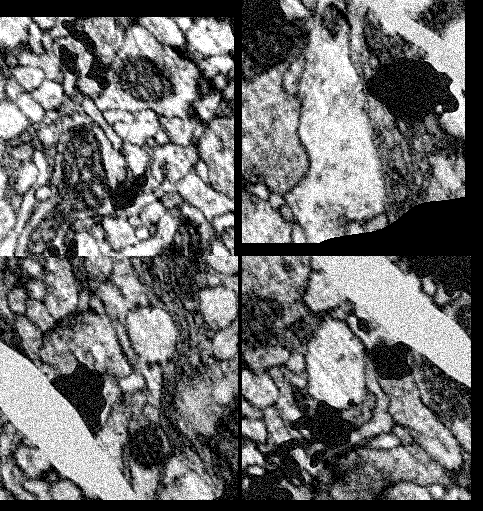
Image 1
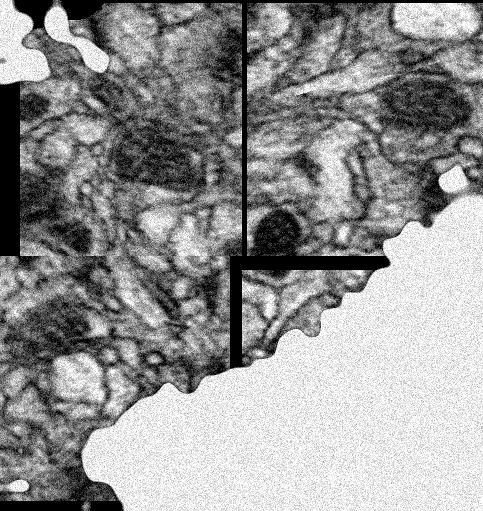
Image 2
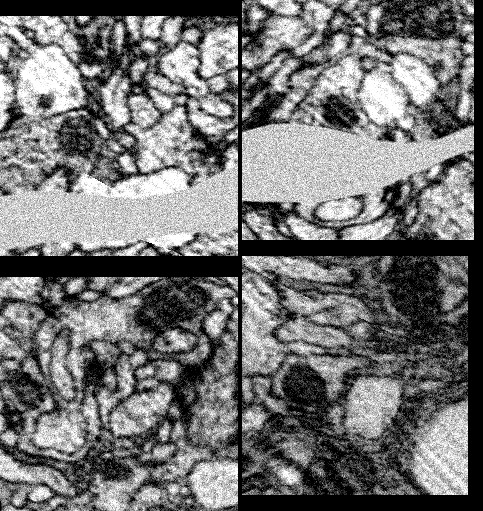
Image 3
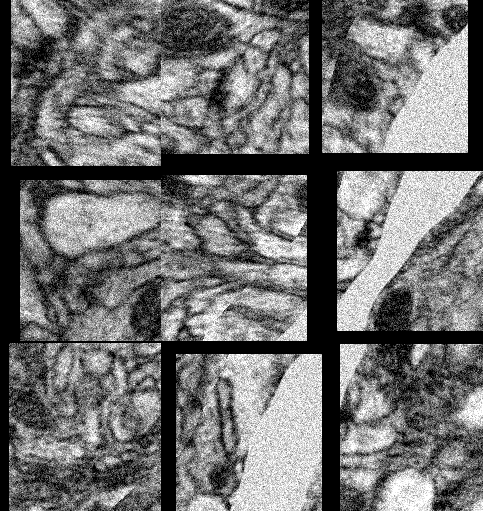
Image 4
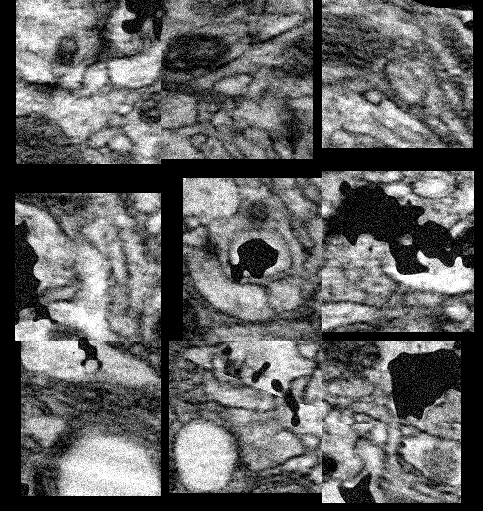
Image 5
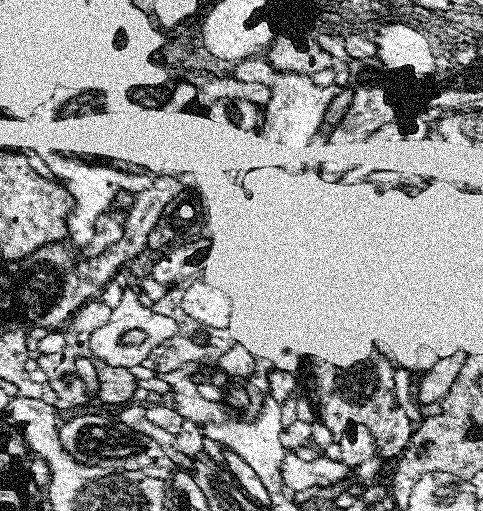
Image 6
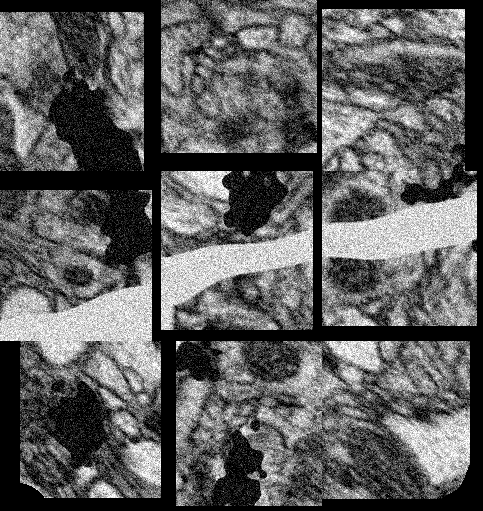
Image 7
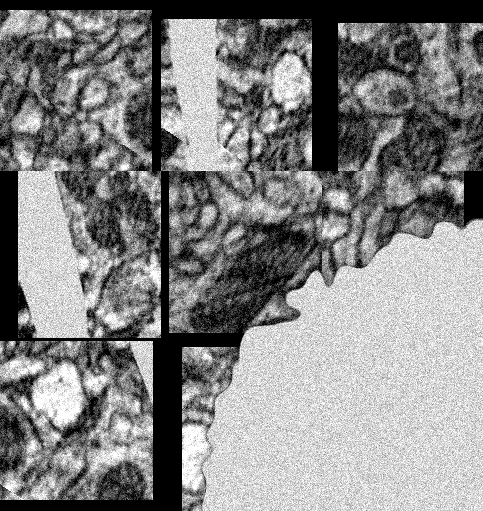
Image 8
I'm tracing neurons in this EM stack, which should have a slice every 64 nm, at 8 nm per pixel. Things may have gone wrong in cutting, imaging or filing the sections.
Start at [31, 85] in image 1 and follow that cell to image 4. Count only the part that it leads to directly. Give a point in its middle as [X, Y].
[224, 59]

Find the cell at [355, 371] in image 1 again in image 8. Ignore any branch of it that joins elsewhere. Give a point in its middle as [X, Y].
[59, 394]

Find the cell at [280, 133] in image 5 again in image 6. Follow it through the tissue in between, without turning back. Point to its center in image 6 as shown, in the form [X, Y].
[194, 407]

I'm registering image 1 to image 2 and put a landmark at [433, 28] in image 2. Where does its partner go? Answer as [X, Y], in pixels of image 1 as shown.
[348, 360]

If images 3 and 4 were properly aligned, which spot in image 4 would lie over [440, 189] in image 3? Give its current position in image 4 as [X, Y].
[429, 265]

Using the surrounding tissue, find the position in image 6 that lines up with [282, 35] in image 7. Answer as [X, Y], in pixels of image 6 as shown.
[181, 434]

